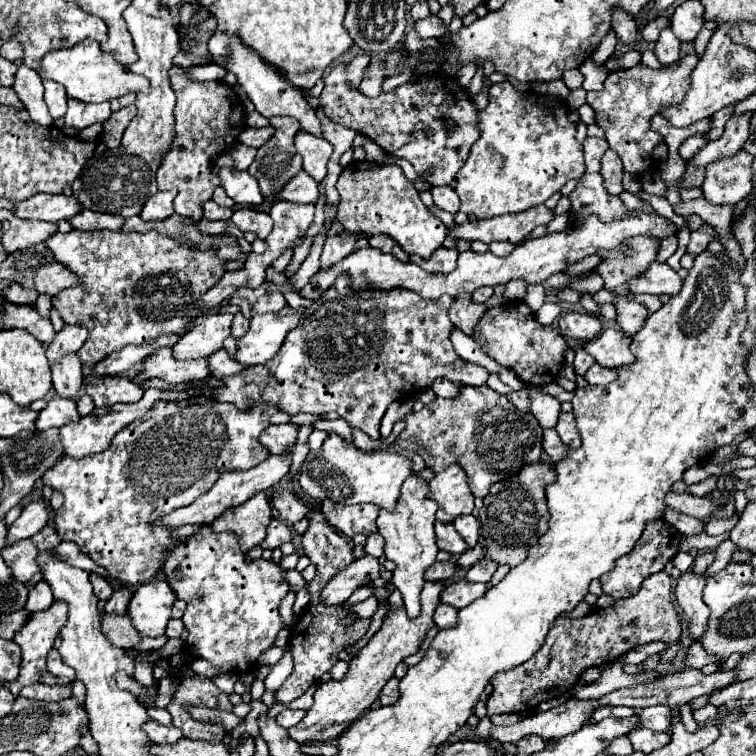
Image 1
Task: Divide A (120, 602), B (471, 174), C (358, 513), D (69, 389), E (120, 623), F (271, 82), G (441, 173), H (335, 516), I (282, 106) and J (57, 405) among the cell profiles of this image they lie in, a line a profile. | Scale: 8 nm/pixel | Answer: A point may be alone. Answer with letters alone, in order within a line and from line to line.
A
B
C H
D
E
F I
G
J

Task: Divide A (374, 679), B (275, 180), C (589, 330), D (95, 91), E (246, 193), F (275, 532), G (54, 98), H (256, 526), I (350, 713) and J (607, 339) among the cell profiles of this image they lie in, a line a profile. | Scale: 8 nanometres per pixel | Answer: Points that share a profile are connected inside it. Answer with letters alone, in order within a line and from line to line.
A I
B
C
D
E
F
G
H
J

